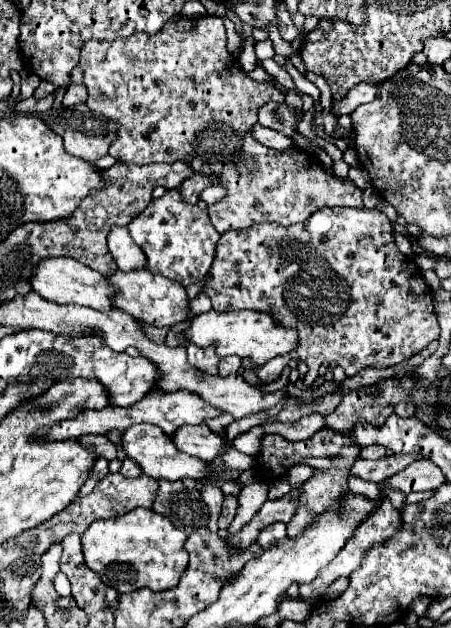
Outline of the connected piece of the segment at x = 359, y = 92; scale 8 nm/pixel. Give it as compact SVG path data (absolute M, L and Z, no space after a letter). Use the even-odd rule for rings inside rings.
M359 83L355 85L341 101L335 101L335 105L331 107L331 113L333 115L347 115L347 113L353 113L359 105L365 105L365 103L371 103L375 99L375 95L379 93L381 85L377 83Z

